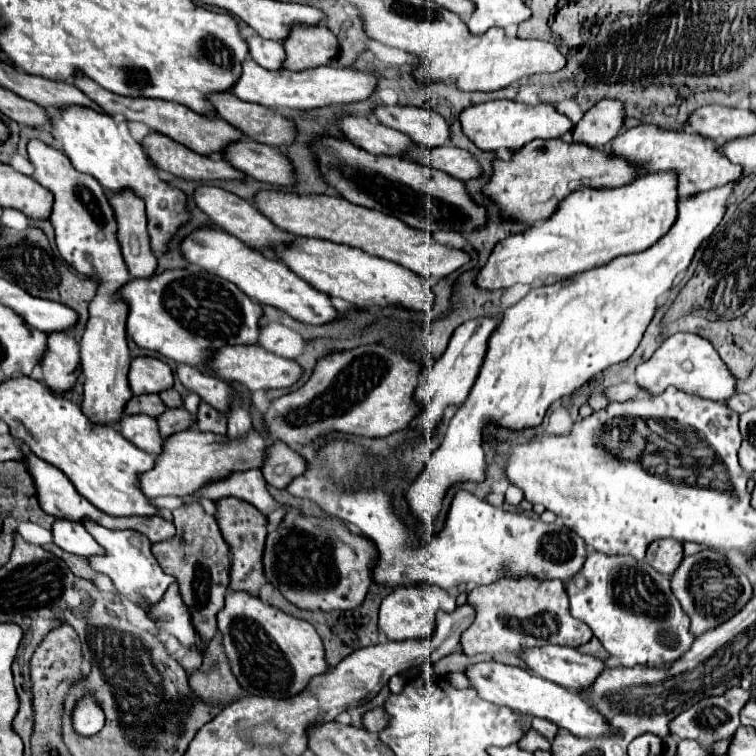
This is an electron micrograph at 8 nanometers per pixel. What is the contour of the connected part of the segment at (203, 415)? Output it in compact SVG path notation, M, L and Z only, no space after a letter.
M201 401L199 413L197 413L197 427L199 427L199 431L225 435L225 431L227 431L227 415L215 411L211 405Z

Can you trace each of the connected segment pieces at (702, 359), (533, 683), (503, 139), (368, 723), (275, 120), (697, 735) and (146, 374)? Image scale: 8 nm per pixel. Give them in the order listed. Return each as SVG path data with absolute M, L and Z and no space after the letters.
M675 333L665 339L661 347L651 355L651 359L635 367L633 379L649 397L661 395L669 385L711 401L723 401L735 393L735 377L727 371L715 347L705 337L693 333Z
M479 661L479 663L467 665L463 673L475 687L477 695L489 703L505 705L515 713L529 713L531 717L549 719L555 725L565 727L579 737L605 737L615 733L605 723L605 719L593 707L589 707L589 703L583 697L579 697L579 693L565 689L553 681L543 681L541 677L537 677L535 673L529 673L527 669L503 665L497 661Z
M497 99L497 101L471 105L461 111L459 121L461 121L463 133L483 151L497 151L503 147L515 151L515 149L521 149L521 145L533 141L535 137L557 139L563 133L573 129L573 123L563 113L559 113L551 103L525 105L519 101L509 101L509 99Z
M375 707L371 711L365 711L361 721L363 721L363 727L371 733L379 733L381 729L389 727L389 715L385 713L383 707Z
M213 93L207 97L207 101L215 107L221 119L231 123L235 129L245 133L245 137L257 143L281 147L293 141L295 129L291 121L275 113L273 109L241 101L231 93Z
M731 687L723 695L719 695L719 697L705 697L697 705L693 705L691 709L687 709L685 713L677 715L669 723L669 731L671 731L671 735L675 735L679 739L697 741L709 753L711 747L713 747L713 743L717 743L721 739L733 737L735 729L739 727L739 711L747 703L747 699L749 699L749 693L743 691L741 687Z
M135 357L129 367L129 385L133 395L159 393L173 385L173 371L155 357Z

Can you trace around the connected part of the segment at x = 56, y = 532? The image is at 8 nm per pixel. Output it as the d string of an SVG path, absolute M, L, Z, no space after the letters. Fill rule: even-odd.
M55 519L53 527L51 527L51 533L53 533L53 543L59 545L61 549L65 549L67 553L81 555L81 557L101 553L99 543L89 535L89 531L87 531L85 527L83 527L81 523L77 523L77 521Z

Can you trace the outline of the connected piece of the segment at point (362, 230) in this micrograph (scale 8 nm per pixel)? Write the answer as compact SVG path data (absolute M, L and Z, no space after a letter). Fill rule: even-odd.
M275 189L275 191L259 191L253 203L281 231L287 231L293 235L311 235L319 239L329 239L333 243L345 243L349 247L363 249L365 253L371 253L375 257L399 263L405 269L411 269L413 273L419 273L423 277L441 279L457 271L463 263L469 261L465 251L439 245L429 233L411 229L403 221L393 219L381 211L353 205L343 197L317 195L317 193L297 195L291 191Z

